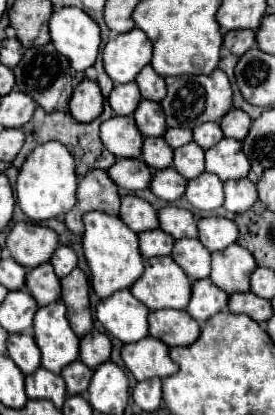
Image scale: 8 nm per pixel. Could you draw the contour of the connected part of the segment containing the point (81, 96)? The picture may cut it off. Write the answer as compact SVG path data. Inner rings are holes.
M84 78L72 94L70 100L70 112L78 122L92 122L102 114L104 98L100 92L100 86L96 80Z

